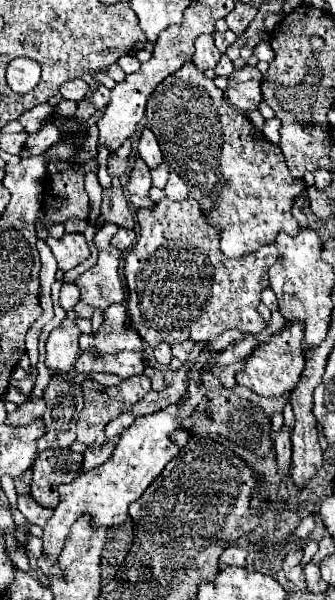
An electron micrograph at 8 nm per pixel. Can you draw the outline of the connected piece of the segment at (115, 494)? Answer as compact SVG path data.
M245 339L241 343L235 343L223 351L211 351L211 349L205 349L201 351L199 359L197 359L197 367L193 367L189 371L189 387L187 387L187 395L181 397L179 403L175 405L169 405L161 411L155 411L151 415L145 415L145 417L137 417L135 423L125 429L119 437L119 445L115 447L113 455L99 467L83 473L77 481L69 483L69 485L61 485L59 487L59 495L61 495L61 501L53 513L53 517L45 523L45 535L43 535L43 553L41 557L37 559L37 565L39 569L49 577L49 575L57 575L57 577L63 577L59 565L57 565L57 557L63 549L63 543L65 539L69 537L69 529L71 525L83 517L85 513L91 515L91 521L95 527L105 527L105 529L111 529L115 525L121 525L127 517L127 509L133 501L137 501L145 489L155 481L155 477L165 469L165 465L177 457L179 453L179 447L171 441L171 433L175 429L181 427L181 419L191 415L193 413L193 407L197 407L197 403L201 401L201 387L197 387L197 375L201 375L201 371L205 371L209 365L229 365L229 363L237 363L241 359L245 359L247 355L253 353L253 349L257 347L259 343L255 339Z

